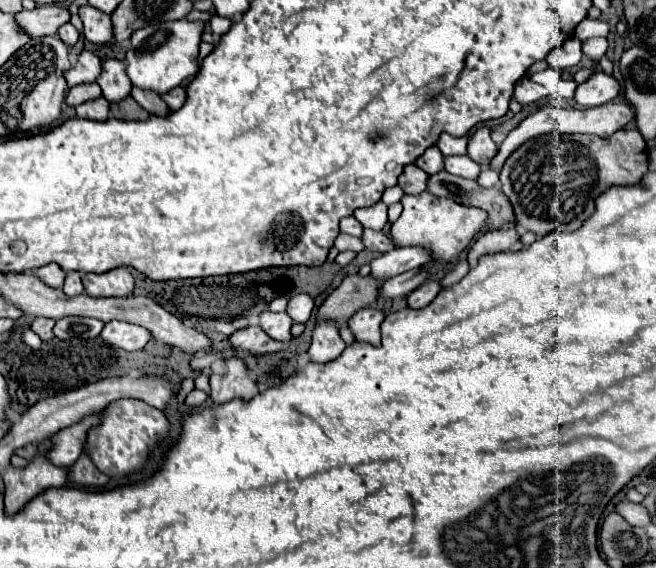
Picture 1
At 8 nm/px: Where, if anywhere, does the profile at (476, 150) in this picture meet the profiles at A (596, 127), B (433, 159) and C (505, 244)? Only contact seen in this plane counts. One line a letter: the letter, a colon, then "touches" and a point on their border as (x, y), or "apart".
A: touches (494, 157)
B: apart
C: apart

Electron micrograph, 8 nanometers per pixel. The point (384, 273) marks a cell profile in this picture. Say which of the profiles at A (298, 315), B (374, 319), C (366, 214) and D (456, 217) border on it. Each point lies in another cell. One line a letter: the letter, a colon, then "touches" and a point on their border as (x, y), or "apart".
A: apart
B: apart
C: apart
D: touches (418, 245)

